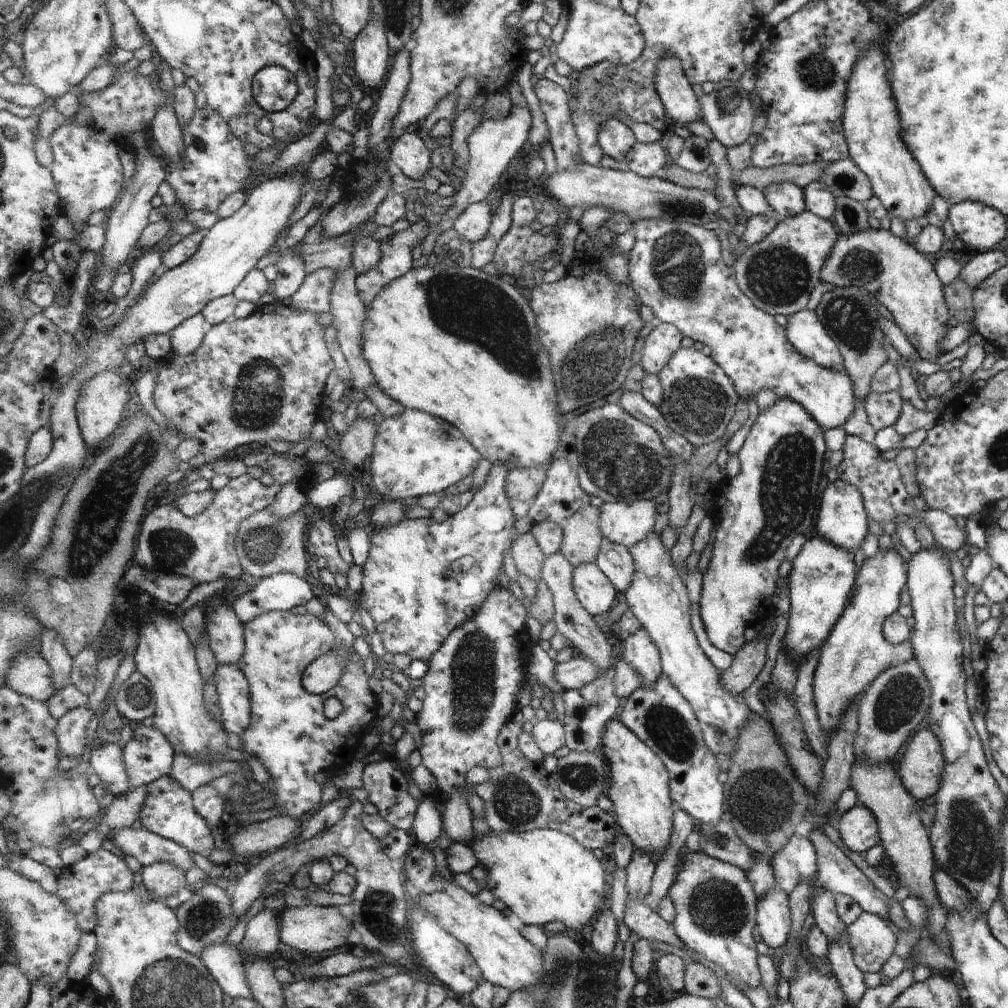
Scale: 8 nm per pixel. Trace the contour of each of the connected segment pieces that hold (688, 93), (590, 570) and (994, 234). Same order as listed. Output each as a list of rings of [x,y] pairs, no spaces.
[[[664,57],[657,72],[656,90],[675,123],[694,123],[702,117],[702,103],[691,86],[681,62],[674,57]]]
[[[596,563],[576,568],[573,587],[579,603],[592,616],[606,616],[620,600],[618,589]]]
[[[972,201],[951,205],[948,219],[962,244],[977,253],[990,251],[1007,230],[1005,218],[997,210]]]

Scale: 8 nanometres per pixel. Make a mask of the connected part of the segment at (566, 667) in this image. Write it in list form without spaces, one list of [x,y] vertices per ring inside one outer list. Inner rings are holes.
[[[578,653],[566,661],[556,664],[555,680],[561,687],[567,689],[581,689],[599,678],[595,666]]]

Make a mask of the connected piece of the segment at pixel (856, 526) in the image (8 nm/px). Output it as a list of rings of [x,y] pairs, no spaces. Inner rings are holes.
[[[836,479],[833,483],[827,484],[821,496],[817,519],[814,520],[817,537],[822,537],[836,548],[852,554],[853,551],[861,547],[863,542],[865,542],[865,537],[868,535],[868,517],[863,509],[860,495],[854,487]]]

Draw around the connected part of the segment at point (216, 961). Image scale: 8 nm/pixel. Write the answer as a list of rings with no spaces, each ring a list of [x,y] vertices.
[[[219,944],[208,947],[201,956],[222,990],[235,999],[255,999],[245,971],[245,958],[238,945]]]

